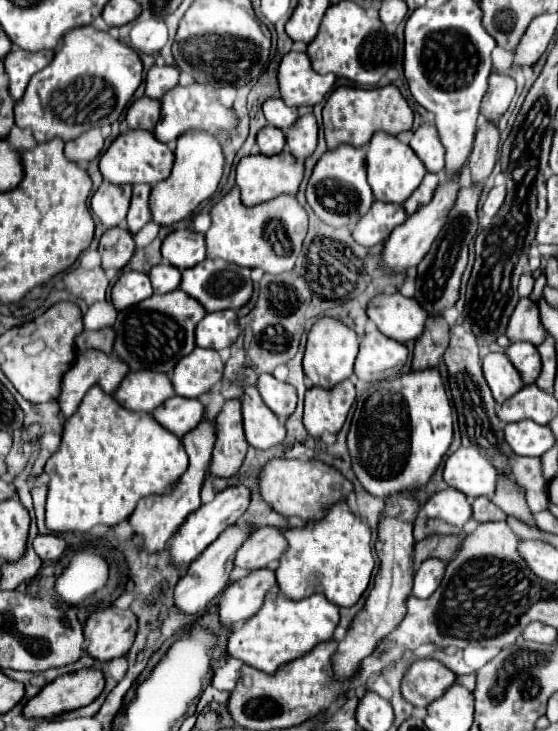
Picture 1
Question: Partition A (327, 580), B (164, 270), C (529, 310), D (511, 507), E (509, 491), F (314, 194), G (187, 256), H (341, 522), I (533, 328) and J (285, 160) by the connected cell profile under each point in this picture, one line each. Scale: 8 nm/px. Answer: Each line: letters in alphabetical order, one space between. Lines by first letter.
A H
B
C I
D E
F
G
J

